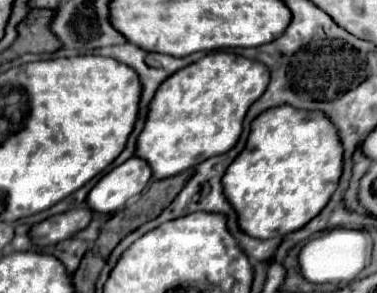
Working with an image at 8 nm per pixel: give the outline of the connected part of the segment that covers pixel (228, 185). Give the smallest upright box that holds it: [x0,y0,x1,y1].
[223,104,343,240]

